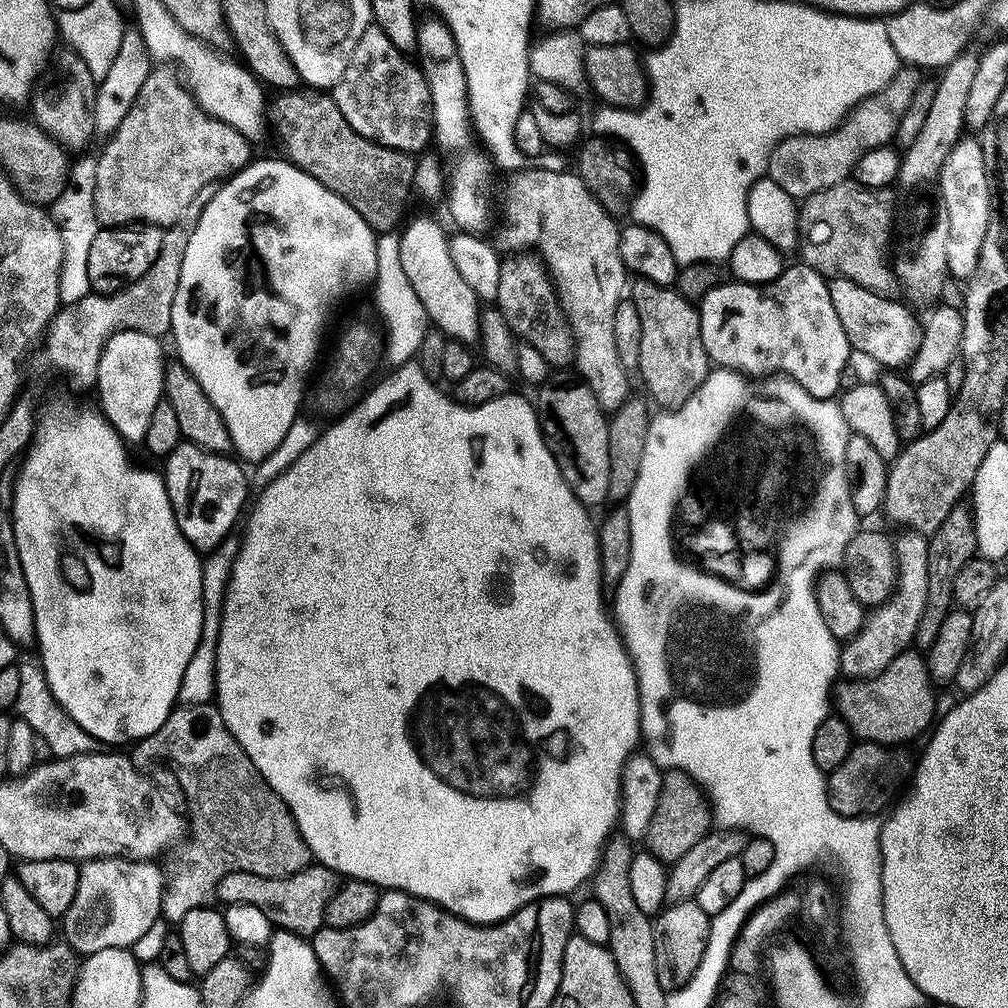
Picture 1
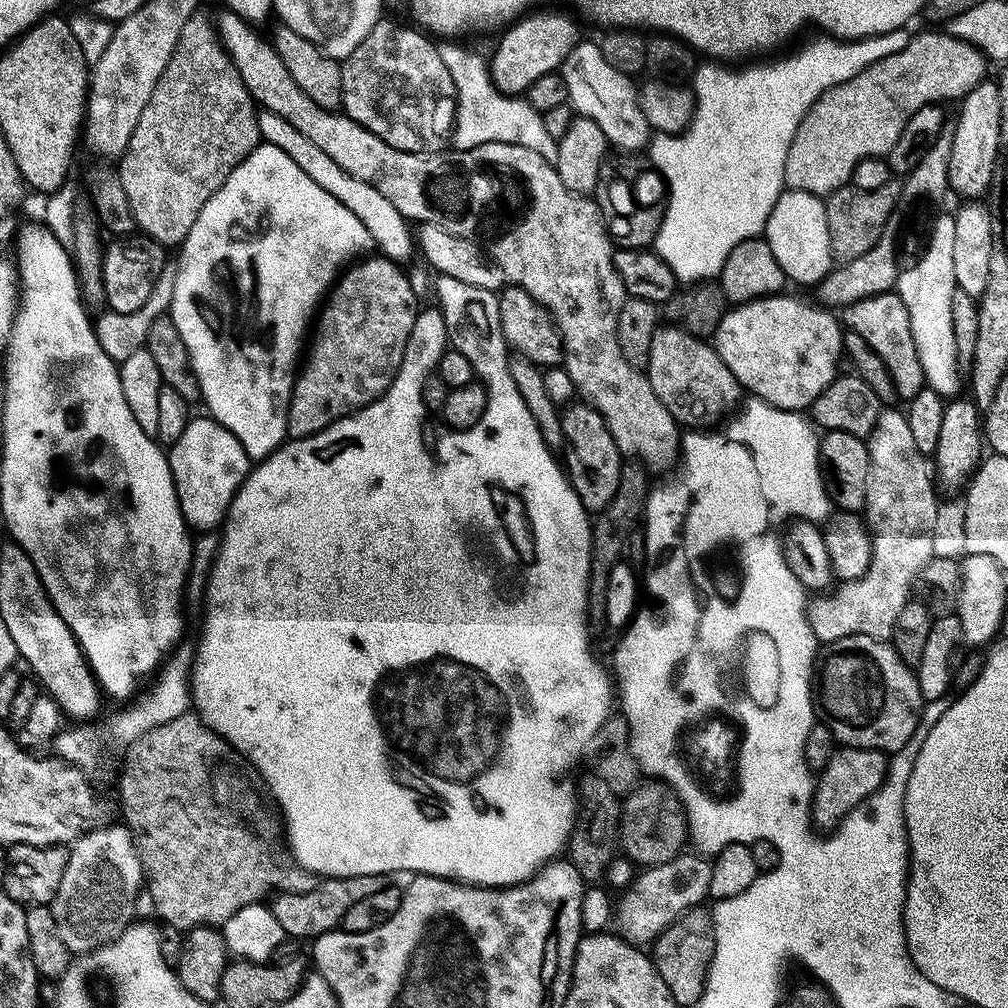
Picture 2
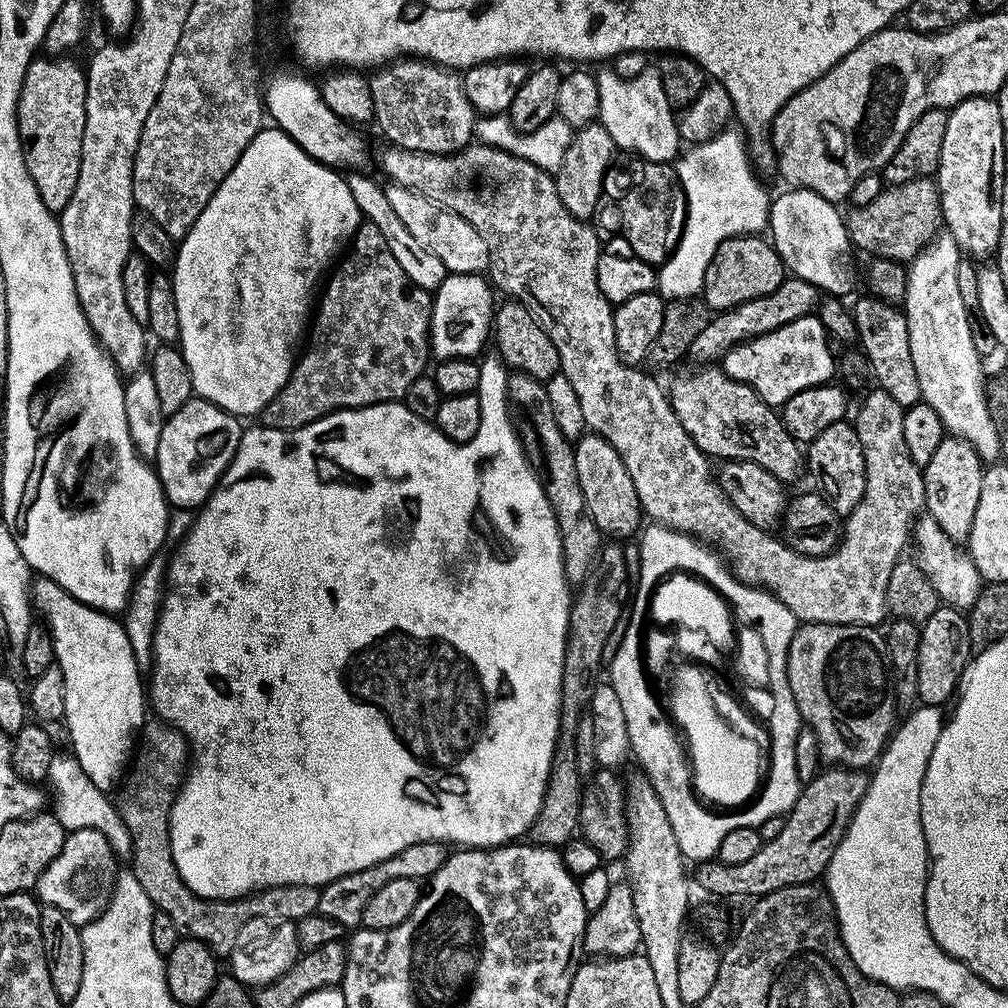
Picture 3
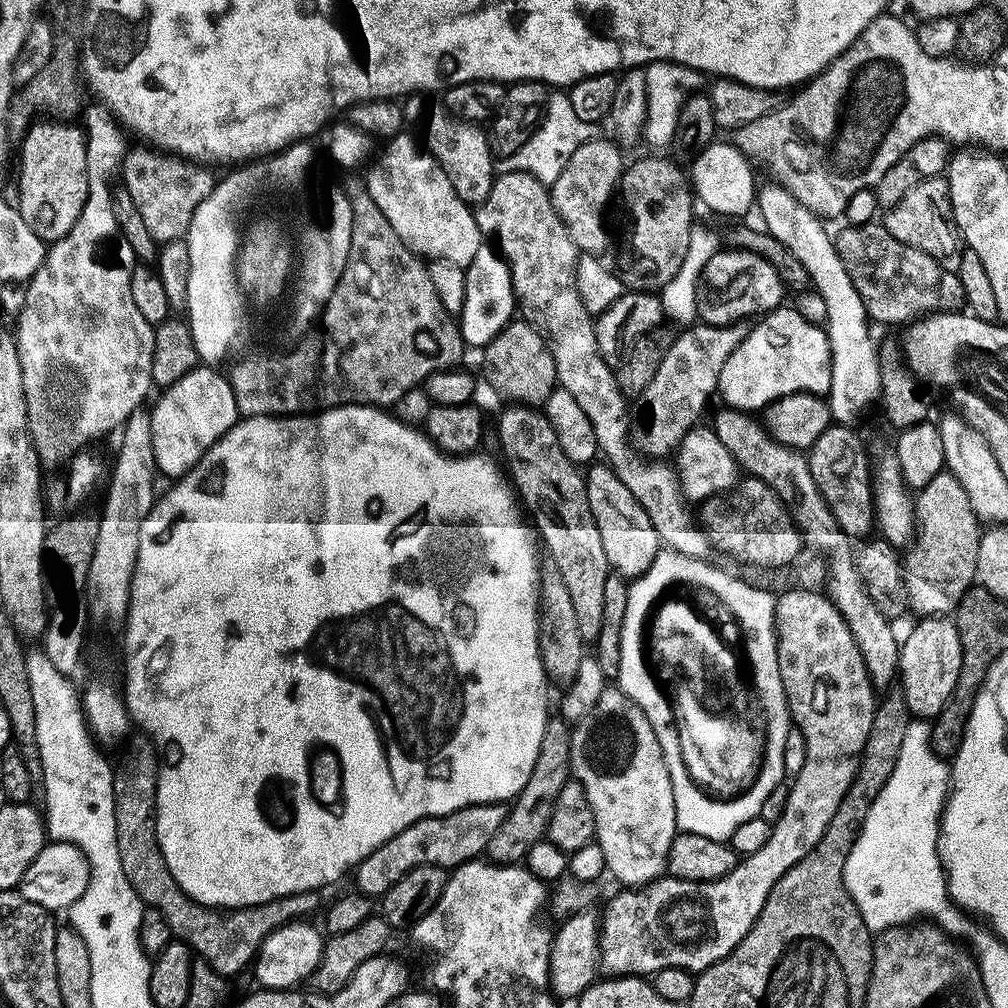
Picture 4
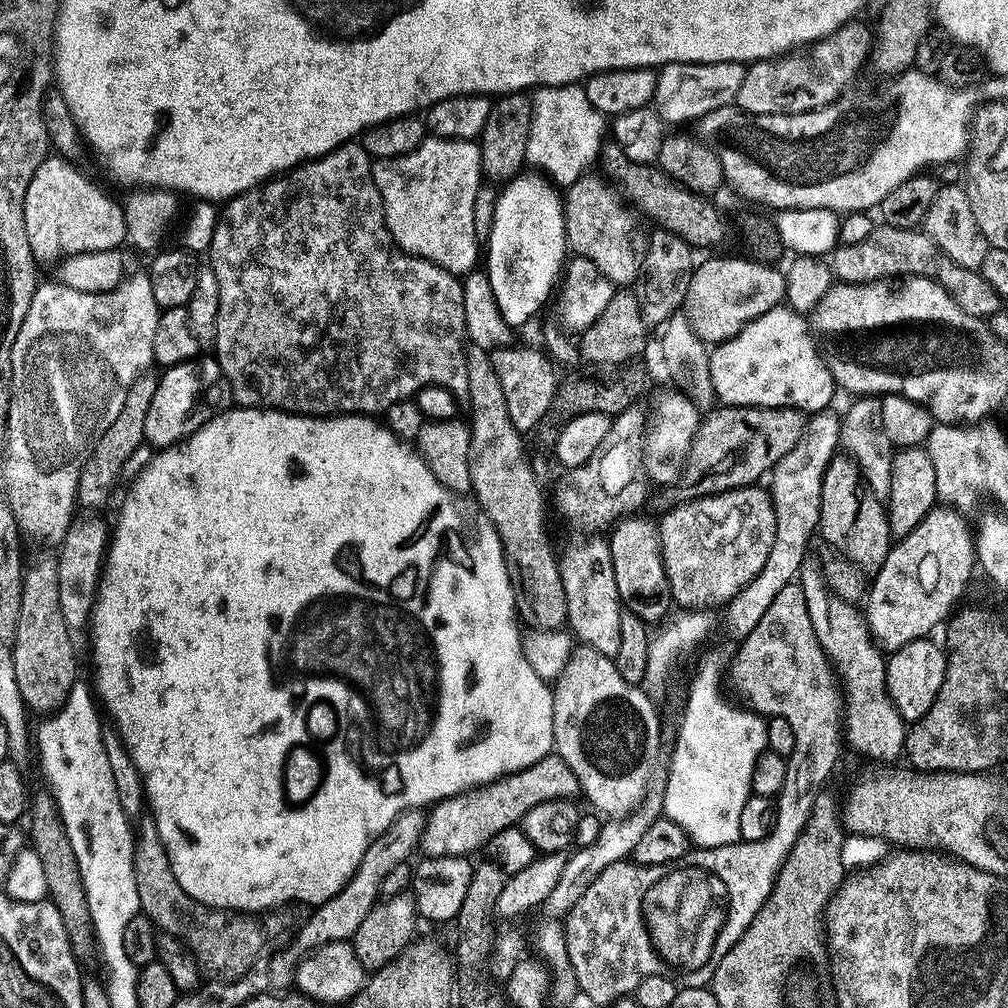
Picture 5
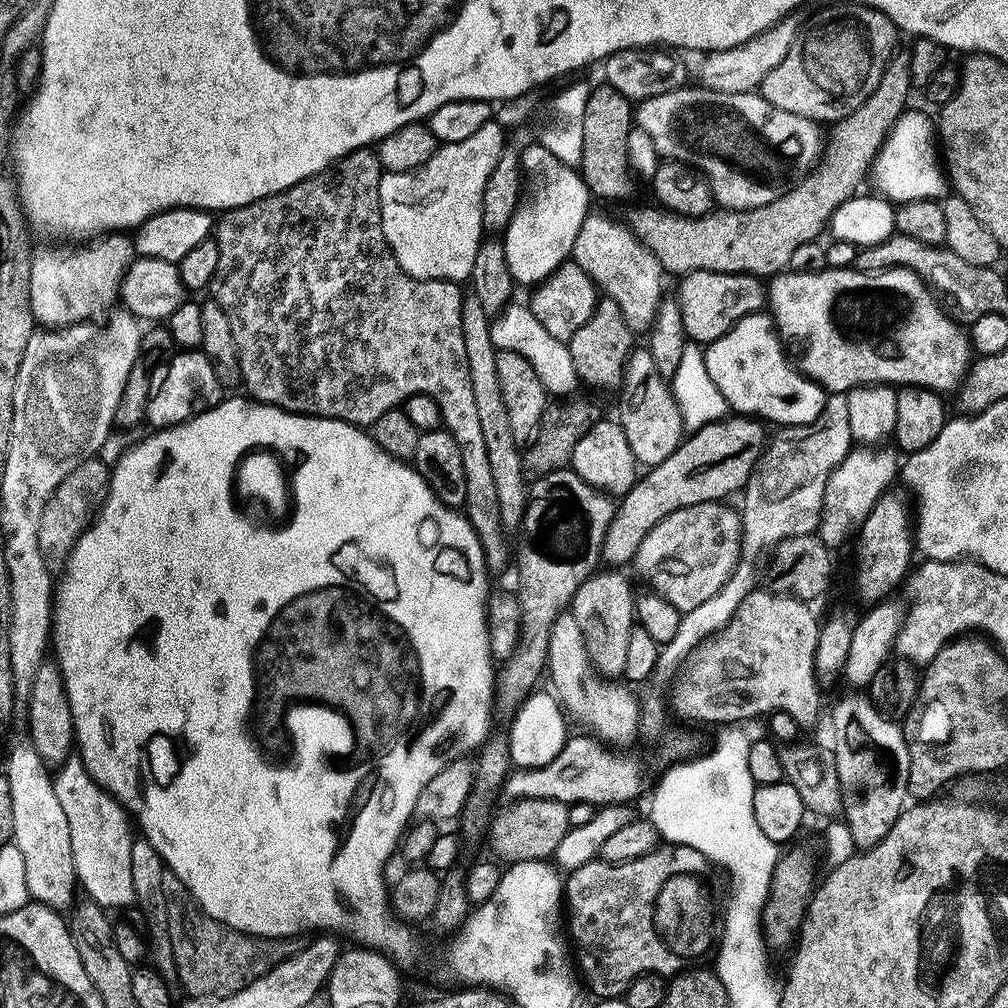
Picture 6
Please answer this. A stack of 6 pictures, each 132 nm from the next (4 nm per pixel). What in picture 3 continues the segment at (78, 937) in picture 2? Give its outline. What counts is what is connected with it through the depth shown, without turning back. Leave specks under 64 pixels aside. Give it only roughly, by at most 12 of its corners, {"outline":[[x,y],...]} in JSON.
{"outline":[[98,830],[65,835],[34,889],[77,926],[112,895],[112,850]]}

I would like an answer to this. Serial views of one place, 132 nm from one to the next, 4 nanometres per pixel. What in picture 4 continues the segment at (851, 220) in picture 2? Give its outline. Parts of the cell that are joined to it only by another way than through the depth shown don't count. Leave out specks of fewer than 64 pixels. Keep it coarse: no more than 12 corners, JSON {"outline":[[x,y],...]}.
{"outline":[[932,176],[882,223],[941,262],[961,255],[950,186]]}

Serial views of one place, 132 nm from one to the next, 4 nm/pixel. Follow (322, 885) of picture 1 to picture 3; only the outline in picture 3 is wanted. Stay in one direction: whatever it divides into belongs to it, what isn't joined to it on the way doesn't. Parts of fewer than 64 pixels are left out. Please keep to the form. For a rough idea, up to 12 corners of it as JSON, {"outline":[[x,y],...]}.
{"outline":[[438,840],[320,888],[317,913],[352,930],[386,882],[427,881],[446,859]]}

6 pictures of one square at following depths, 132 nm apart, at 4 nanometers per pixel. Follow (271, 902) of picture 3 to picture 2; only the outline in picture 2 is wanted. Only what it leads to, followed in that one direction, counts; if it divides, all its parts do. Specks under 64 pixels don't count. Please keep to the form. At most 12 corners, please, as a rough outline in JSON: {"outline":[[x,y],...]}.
{"outline":[[195,711],[122,757],[155,915],[223,926],[318,877]]}

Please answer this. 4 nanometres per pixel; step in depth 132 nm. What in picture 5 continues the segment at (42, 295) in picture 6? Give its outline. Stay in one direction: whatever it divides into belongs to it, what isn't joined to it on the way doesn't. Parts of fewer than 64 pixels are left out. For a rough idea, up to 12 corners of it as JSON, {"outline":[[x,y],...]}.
{"outline":[[52,154],[30,178],[37,261],[125,243],[123,207]]}

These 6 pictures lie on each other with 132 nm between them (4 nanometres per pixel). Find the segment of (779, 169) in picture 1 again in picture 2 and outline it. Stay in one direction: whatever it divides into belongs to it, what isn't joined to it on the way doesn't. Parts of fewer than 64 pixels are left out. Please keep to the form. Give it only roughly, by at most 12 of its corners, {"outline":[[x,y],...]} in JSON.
{"outline":[[947,31],[809,106],[784,171],[831,196],[887,157],[914,110],[959,101],[984,53]]}

